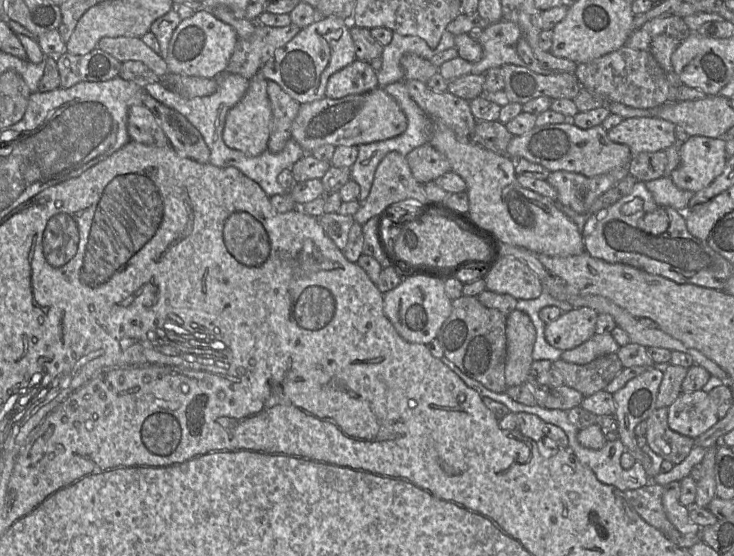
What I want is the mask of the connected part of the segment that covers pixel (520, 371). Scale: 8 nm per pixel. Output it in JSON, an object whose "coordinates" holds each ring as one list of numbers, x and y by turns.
{"coordinates":[[513,310,506,318,507,388,527,383,530,378,532,352,536,341,536,329,530,317,523,311]]}

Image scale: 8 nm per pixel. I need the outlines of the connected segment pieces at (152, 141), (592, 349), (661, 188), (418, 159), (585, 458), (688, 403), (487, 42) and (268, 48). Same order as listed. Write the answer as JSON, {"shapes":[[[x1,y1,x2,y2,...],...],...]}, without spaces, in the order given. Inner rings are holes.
{"shapes":[[[143,103,130,107,127,131,133,141,159,147,171,146,153,113]],[[595,333,578,347,563,351,561,358,566,362,584,365,600,356,610,353,617,354,619,348,619,344,611,334]],[[668,176,645,182,654,201,660,207,672,207,681,212,689,210,689,201,695,194,678,188]],[[428,142,405,156,413,177,420,184,435,181,436,178,451,171,448,159]],[[525,405,525,411,522,412,534,414,541,418,543,421,560,427,568,437,568,449,573,452,573,454,579,459,579,461,587,465,595,473,597,479,600,482,615,486,623,492,641,488,650,482,650,479,647,476,647,473,640,461,636,460,635,464,629,469,624,469,621,467,620,458,621,455,626,451,626,448,619,439,615,441,607,441,605,445,599,450,587,449,579,444,577,440,577,432,579,430,569,422,566,411,558,409,551,410,545,408,544,406,538,405]],[[704,390,681,393,668,407,670,429,694,440,718,420,709,394]],[[500,20,499,22,489,25,487,28,482,30,479,43,483,49,482,58,479,61,469,62,458,56,443,63,439,67,438,73,443,76,446,81,450,81,463,75,485,75,489,69,500,68,506,64,526,67,538,74,548,75,553,73,551,69,545,67,545,65,535,58,529,44,523,36,521,29,513,22]],[[293,23,284,27,256,24,251,36,238,39,227,66,227,72,248,80,260,73,275,51,293,39,300,28]]]}

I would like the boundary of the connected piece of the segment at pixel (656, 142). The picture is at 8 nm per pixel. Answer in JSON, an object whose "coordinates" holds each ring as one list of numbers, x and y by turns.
{"coordinates":[[656,117,624,119,607,133,611,141,627,145,632,157,641,152,665,151,676,141,676,126]]}

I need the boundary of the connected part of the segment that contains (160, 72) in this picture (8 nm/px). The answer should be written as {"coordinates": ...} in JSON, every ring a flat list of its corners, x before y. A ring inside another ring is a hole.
{"coordinates":[[103,37,98,48,112,55,120,62,140,61,150,68,160,79,168,74,165,59,148,47,138,37]]}

